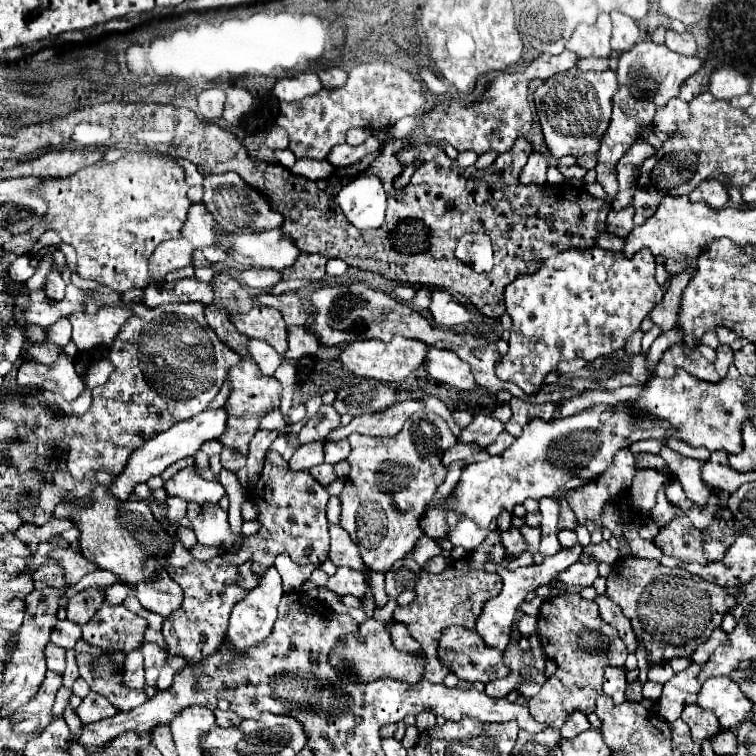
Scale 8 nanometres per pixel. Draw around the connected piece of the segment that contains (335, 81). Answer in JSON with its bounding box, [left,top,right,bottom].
[318,67,348,87]

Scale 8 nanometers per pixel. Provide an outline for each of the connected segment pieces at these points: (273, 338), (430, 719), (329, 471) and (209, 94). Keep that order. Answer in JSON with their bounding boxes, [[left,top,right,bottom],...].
[[230,307,288,353],[416,711,436,732],[310,463,338,487],[198,87,224,121]]

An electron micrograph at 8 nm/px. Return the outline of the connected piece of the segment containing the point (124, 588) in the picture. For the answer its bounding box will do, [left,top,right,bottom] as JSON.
[104,583,132,605]

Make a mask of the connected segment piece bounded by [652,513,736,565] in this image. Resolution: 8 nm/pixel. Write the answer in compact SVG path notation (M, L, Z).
M680 513L664 525L652 541L668 557L706 565L706 561L720 561L734 539L736 535L728 537L728 533L724 533L724 525L720 525L720 521L714 521L708 529L700 531L690 523L684 523L684 513Z

